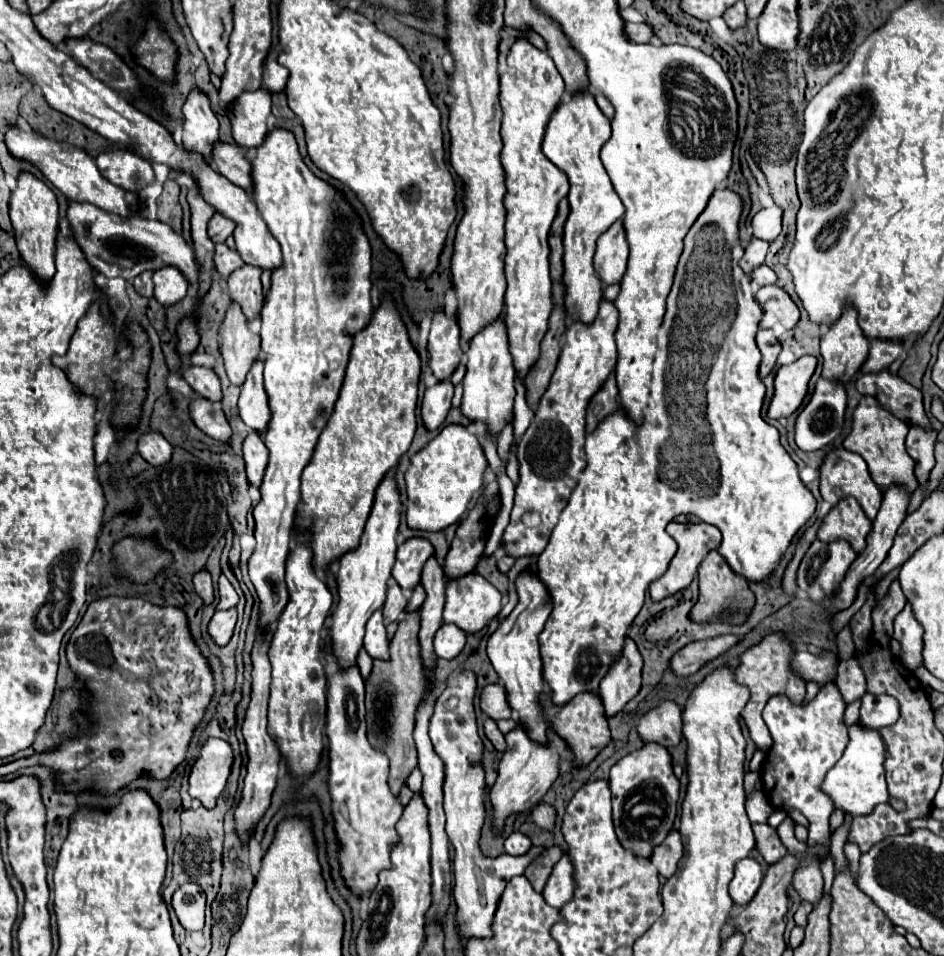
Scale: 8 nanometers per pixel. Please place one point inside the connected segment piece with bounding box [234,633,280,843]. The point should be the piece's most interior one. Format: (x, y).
(263, 758)

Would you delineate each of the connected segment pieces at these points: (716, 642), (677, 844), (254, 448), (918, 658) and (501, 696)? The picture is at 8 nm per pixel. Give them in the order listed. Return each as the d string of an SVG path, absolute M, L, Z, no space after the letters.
M720 635L714 639L690 643L672 657L672 669L676 675L684 675L684 677L694 675L708 661L720 657L722 653L726 653L730 647L734 647L740 641L742 637L736 637L736 635Z
M670 831L670 835L664 839L664 843L654 849L652 863L656 865L656 869L662 877L670 879L676 873L676 867L678 867L678 861L682 857L682 853L684 853L684 847L682 847L680 833Z
M252 431L244 441L244 461L246 461L248 483L260 487L268 465L268 449L256 431Z
M906 605L904 611L894 621L894 639L900 643L900 661L910 669L916 671L922 667L922 627L912 615L912 609Z
M494 683L494 685L486 685L480 693L480 709L492 717L494 721L498 719L510 719L512 717L512 709L506 701L506 691L502 685Z

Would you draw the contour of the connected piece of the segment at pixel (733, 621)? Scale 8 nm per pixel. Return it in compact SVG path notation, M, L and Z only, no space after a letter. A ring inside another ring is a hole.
M710 551L704 557L704 561L698 569L698 583L700 583L700 597L690 611L692 621L696 621L700 625L706 625L712 621L726 621L730 625L742 625L750 617L754 603L756 603L754 593L750 591L748 581L742 579L740 575L736 575L718 551Z

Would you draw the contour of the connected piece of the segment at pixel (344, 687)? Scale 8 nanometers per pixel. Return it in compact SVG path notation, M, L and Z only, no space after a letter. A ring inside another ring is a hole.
M324 649L326 673L328 673L328 717L326 737L330 749L330 777L328 791L332 799L334 833L340 843L338 863L340 875L346 887L356 895L364 897L372 893L378 883L380 869L388 867L390 851L400 841L396 823L404 811L398 795L390 791L388 773L390 759L374 749L366 737L366 707L364 707L364 681L358 667L340 671L330 649Z

